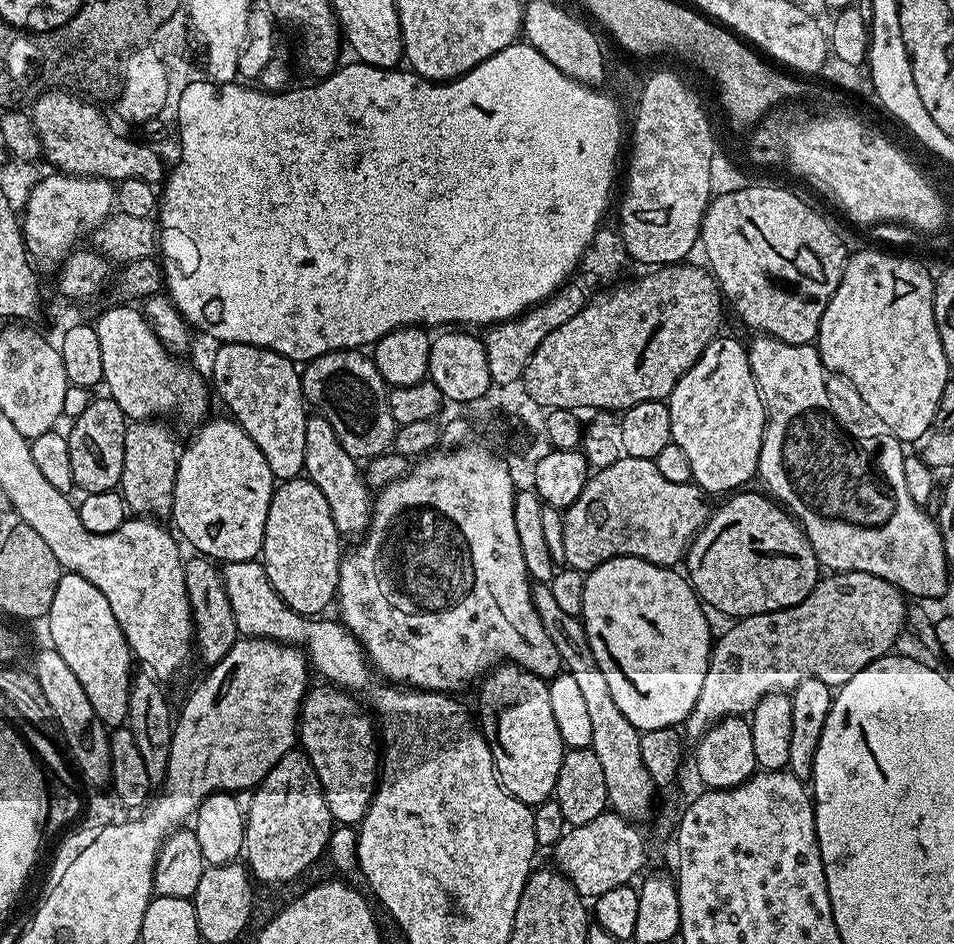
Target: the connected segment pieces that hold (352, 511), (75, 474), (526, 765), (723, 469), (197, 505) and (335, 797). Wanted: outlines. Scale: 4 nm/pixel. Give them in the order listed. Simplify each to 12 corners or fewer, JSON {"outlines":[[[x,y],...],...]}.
{"outlines":[[[319,414],[306,422],[307,479],[334,526],[363,534],[374,496]],[[93,398],[67,429],[81,493],[119,485],[129,421]],[[505,662],[479,681],[500,785],[553,799],[566,749],[548,680]],[[721,334],[666,403],[704,493],[757,475],[766,417]],[[231,418],[176,461],[170,520],[217,562],[264,551],[274,477]],[[309,687],[298,744],[333,821],[359,825],[378,732],[355,695]]]}

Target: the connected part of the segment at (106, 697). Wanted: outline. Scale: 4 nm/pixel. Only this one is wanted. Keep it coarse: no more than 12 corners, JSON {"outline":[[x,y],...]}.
{"outline":[[64,572],[51,647],[106,726],[128,718],[134,657],[102,590]]}

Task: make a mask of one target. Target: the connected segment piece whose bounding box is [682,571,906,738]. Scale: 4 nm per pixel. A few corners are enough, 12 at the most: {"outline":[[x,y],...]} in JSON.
{"outline":[[864,571],[793,608],[737,619],[712,645],[682,725],[810,678],[833,690],[889,655],[903,593]]}

